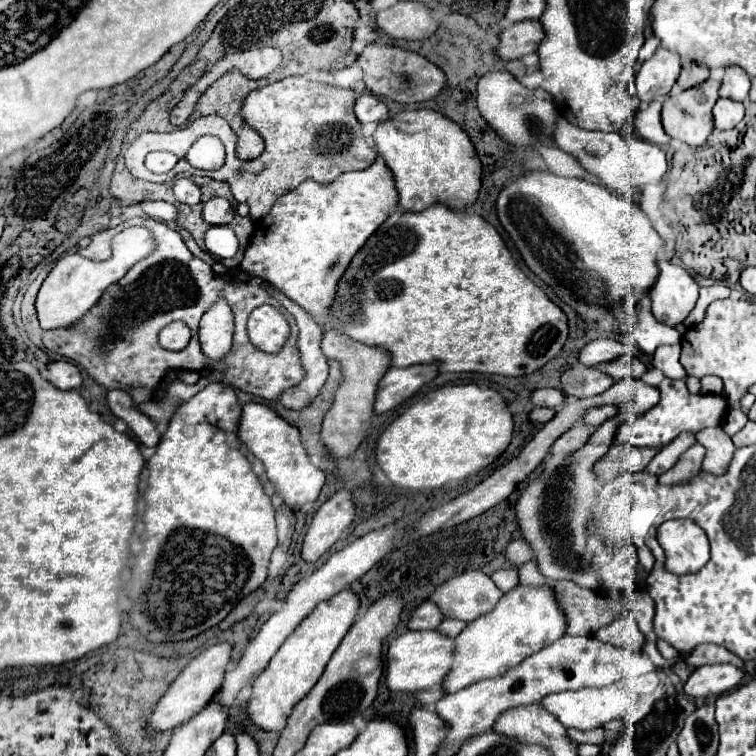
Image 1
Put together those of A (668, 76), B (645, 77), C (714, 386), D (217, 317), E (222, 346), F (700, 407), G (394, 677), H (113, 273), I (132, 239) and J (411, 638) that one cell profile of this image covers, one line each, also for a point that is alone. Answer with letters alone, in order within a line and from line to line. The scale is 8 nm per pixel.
A B
C
D E
F
G J
H I

